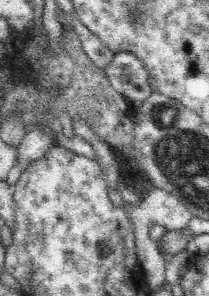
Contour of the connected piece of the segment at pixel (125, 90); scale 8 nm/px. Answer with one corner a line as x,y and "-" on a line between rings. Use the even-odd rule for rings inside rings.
133,52
116,54
104,69
108,80
117,93
120,93
130,107
138,109
151,95
149,72
143,66
143,60

